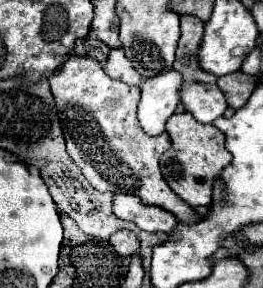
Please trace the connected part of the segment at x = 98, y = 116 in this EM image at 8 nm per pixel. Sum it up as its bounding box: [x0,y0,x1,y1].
[49,53,199,223]

